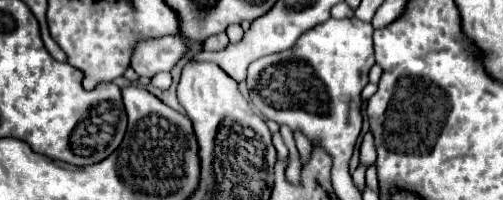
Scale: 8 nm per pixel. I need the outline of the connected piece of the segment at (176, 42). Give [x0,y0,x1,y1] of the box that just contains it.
[132,35,190,79]

